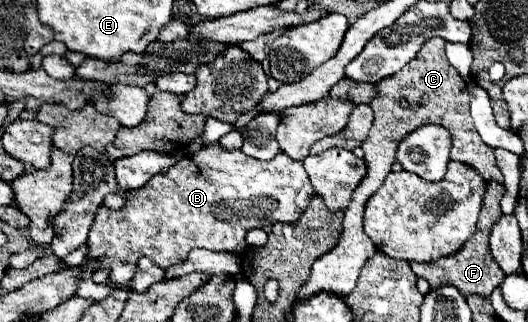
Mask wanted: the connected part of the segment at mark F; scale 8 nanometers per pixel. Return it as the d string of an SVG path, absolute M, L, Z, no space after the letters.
M488 184L484 200L482 200L482 210L480 210L480 216L478 216L474 236L470 240L466 240L466 244L462 244L462 248L458 252L452 252L450 256L444 256L444 258L432 260L432 262L410 262L414 274L420 276L420 278L426 278L432 290L440 288L442 284L448 284L448 286L458 288L462 296L476 294L476 296L488 298L492 294L492 290L498 288L504 280L504 272L498 268L498 264L494 262L494 258L490 256L490 250L488 250L490 230L496 224L496 220L502 216L502 210L500 210L502 194L504 194L504 186Z

